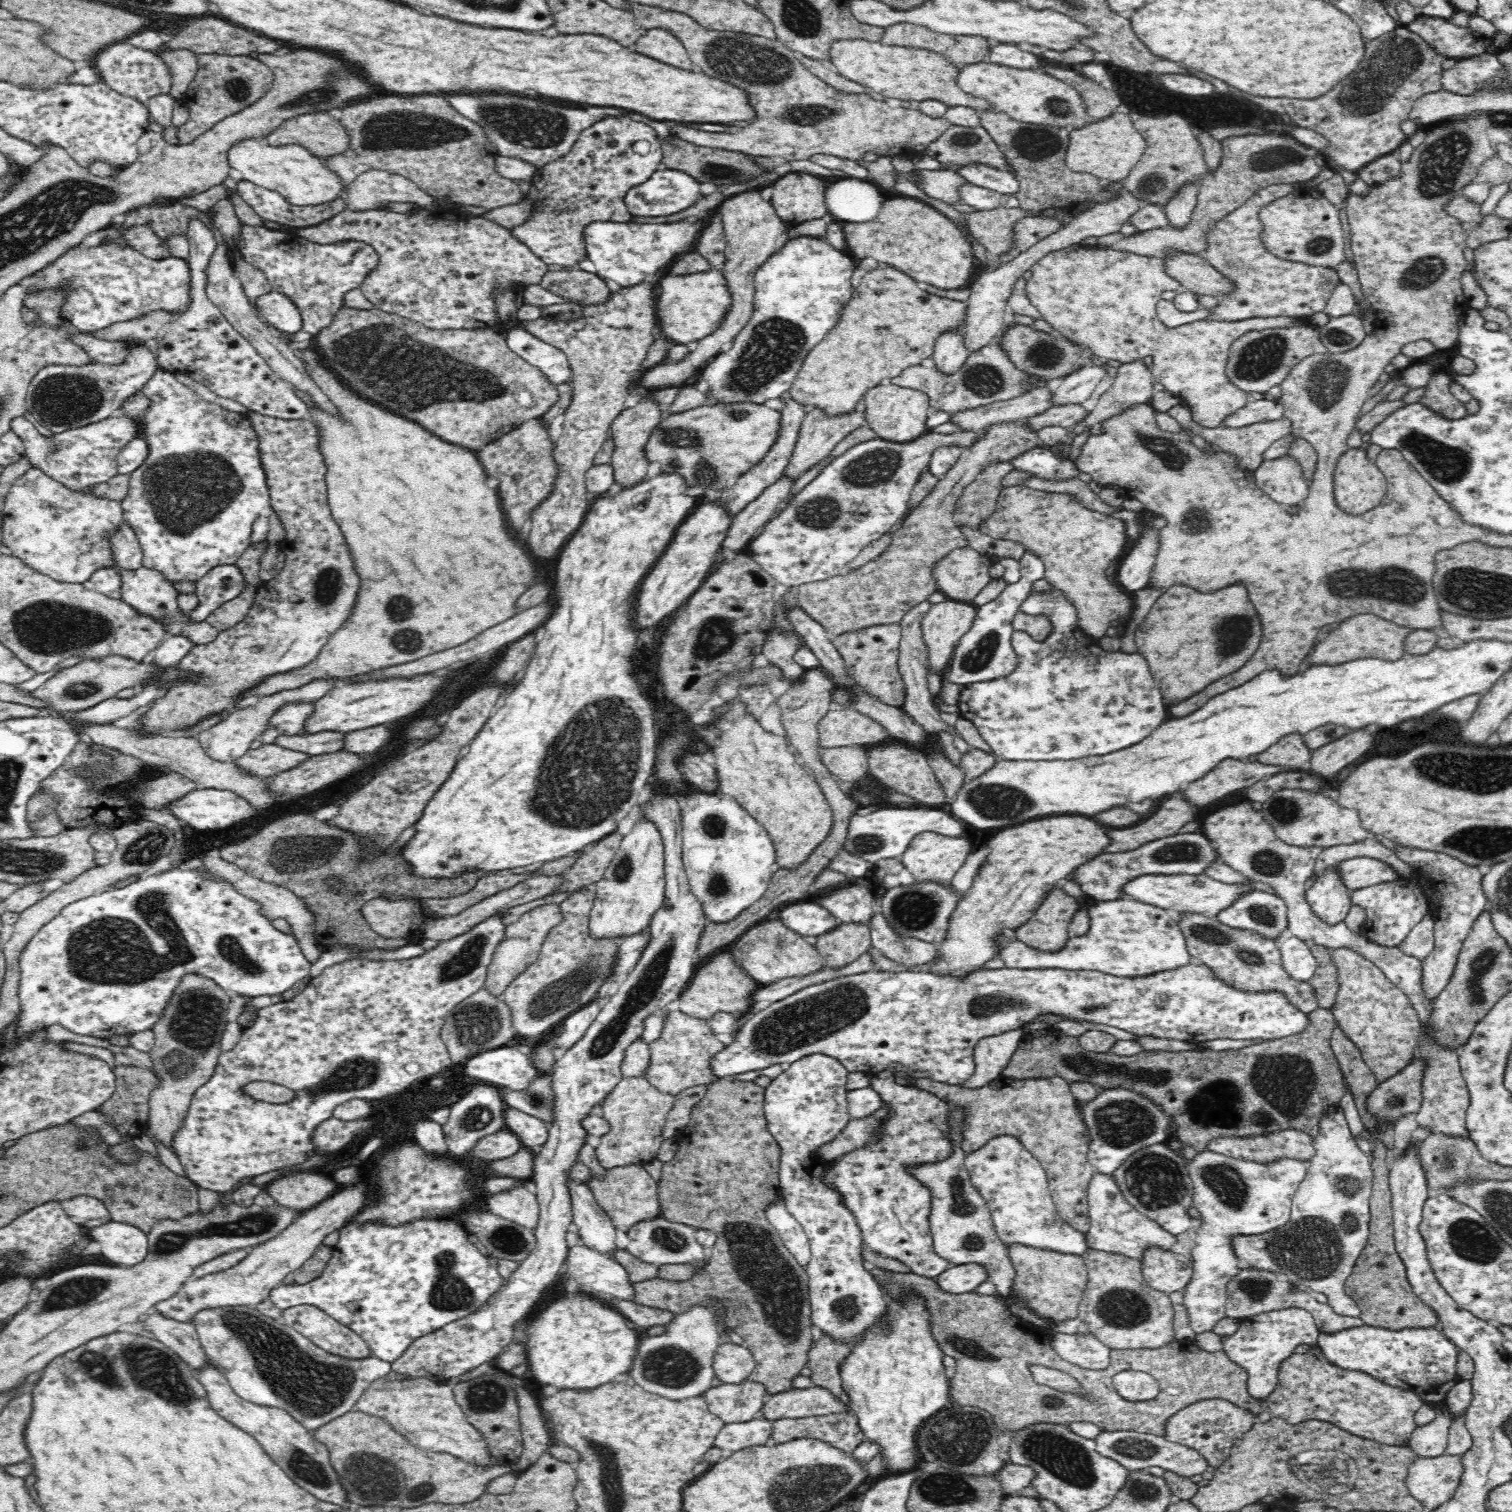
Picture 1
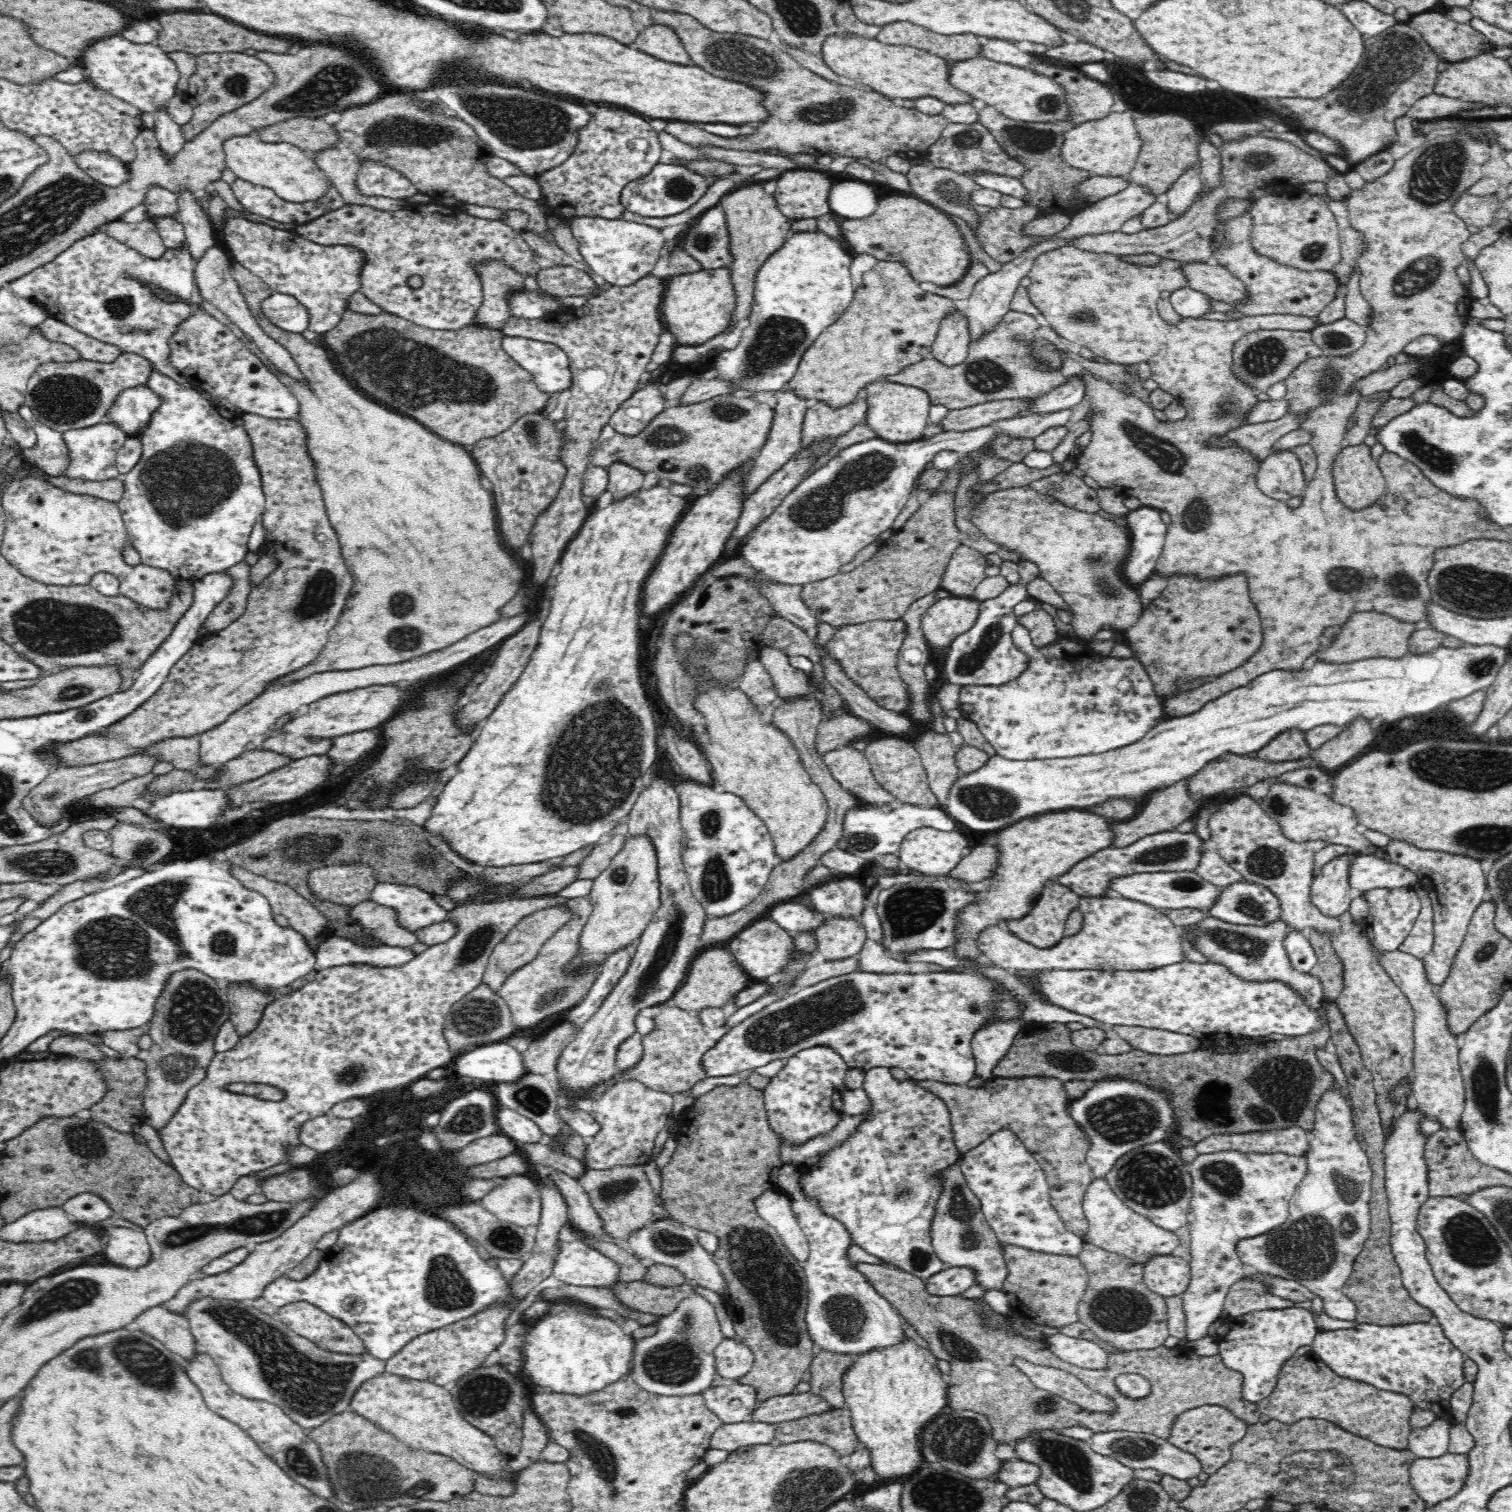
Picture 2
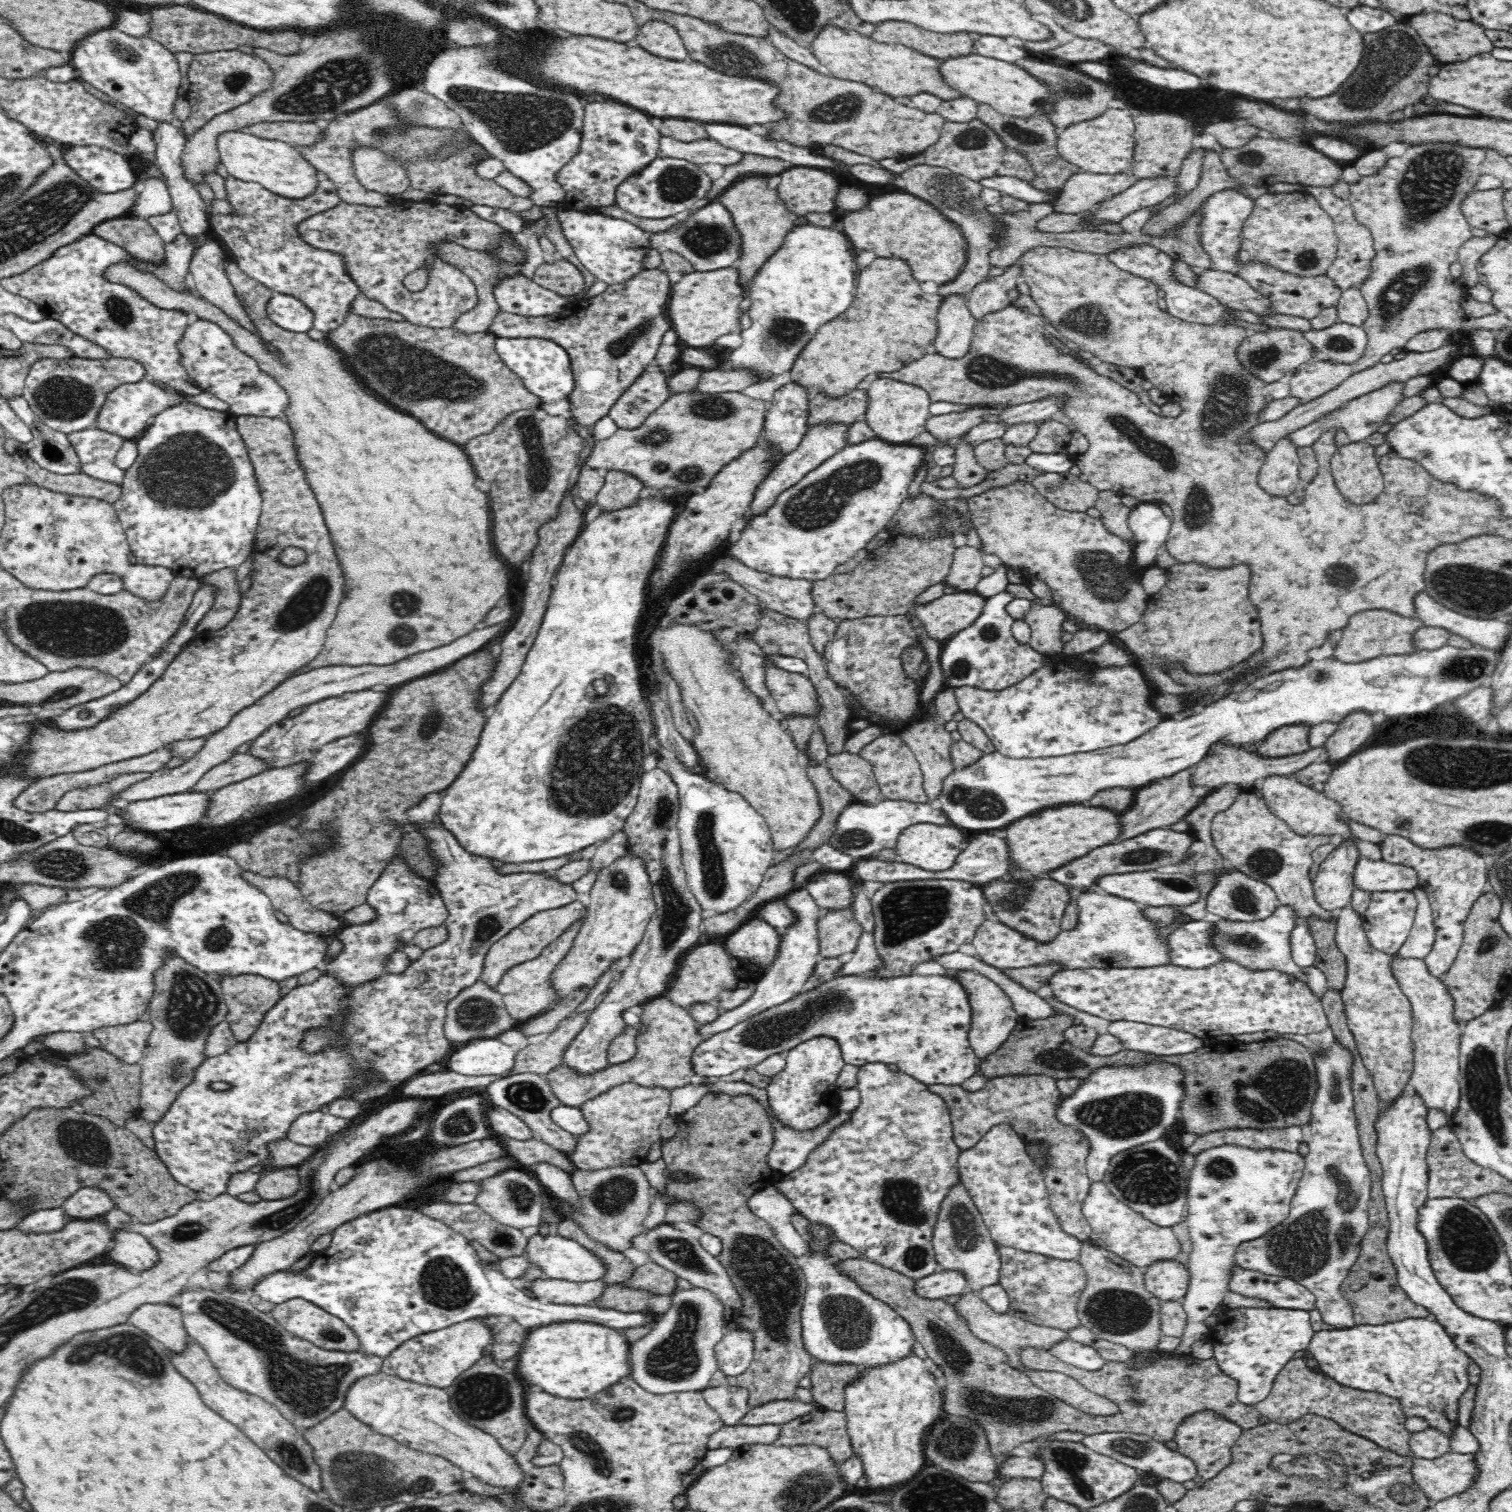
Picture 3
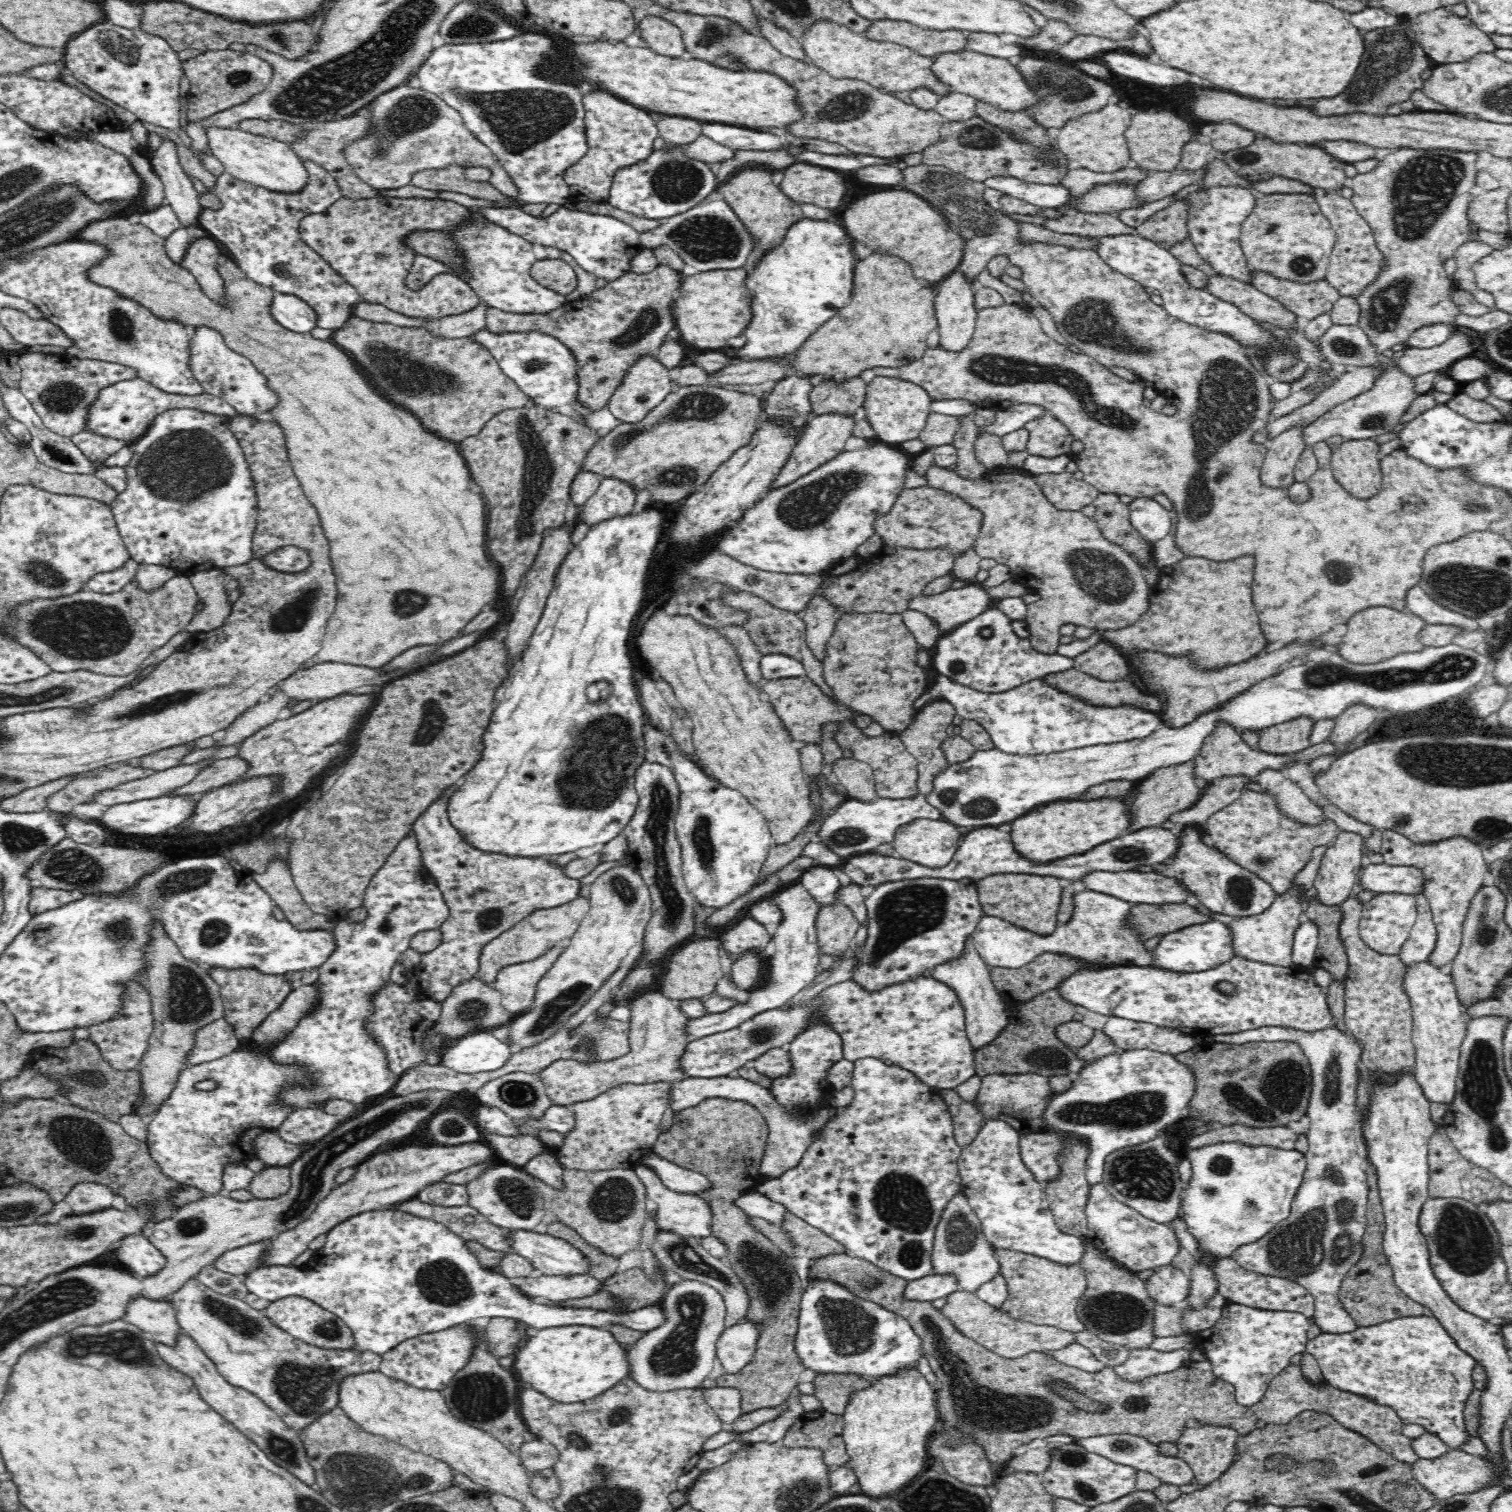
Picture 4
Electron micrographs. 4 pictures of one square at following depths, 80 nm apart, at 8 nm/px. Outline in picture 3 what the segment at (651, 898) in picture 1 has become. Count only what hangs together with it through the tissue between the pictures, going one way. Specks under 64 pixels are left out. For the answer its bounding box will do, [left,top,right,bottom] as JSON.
[515,848,656,1036]

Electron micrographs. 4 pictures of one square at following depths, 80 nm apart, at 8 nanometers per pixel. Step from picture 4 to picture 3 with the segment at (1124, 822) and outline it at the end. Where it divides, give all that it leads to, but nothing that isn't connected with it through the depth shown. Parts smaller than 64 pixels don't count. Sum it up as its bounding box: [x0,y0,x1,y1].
[1003,804,1121,911]

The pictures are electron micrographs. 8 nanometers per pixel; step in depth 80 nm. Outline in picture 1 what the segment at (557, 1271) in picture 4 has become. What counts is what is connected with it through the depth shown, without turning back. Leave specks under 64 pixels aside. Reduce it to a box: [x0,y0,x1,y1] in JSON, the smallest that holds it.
[561,1243,635,1302]

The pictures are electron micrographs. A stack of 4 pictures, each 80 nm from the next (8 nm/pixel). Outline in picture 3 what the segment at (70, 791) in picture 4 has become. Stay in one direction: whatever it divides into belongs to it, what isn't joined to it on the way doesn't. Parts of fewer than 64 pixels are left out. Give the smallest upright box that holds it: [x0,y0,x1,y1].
[56,773,151,812]

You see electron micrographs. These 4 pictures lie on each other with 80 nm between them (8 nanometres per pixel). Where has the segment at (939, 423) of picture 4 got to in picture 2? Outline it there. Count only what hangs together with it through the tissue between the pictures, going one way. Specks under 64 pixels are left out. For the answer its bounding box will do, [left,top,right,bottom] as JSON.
[941,398,1037,432]

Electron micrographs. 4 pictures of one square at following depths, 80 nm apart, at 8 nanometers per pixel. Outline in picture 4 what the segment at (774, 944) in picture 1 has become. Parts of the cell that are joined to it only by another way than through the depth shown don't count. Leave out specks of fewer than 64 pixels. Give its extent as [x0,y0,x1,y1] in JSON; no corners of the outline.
[719,916,773,956]

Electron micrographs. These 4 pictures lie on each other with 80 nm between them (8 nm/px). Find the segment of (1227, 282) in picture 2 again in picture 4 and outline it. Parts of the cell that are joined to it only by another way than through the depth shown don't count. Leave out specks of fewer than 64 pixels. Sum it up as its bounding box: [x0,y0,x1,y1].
[1203,273,1303,329]

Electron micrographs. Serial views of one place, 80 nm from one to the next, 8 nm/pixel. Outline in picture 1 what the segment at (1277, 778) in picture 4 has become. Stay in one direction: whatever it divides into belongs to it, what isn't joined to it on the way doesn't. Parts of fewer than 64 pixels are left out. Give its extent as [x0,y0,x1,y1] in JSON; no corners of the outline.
[1261,790,1372,849]

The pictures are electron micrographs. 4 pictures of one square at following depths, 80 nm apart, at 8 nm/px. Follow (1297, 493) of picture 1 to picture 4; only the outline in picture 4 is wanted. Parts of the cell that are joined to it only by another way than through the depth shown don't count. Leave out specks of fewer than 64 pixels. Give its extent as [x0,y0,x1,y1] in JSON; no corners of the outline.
[1260,427,1306,490]

